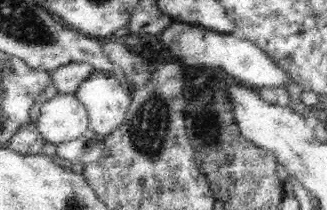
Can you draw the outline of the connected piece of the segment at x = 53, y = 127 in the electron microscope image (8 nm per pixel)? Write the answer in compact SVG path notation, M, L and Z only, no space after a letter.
M57 93L40 107L36 121L41 138L61 145L77 140L89 126L89 112L76 95Z

